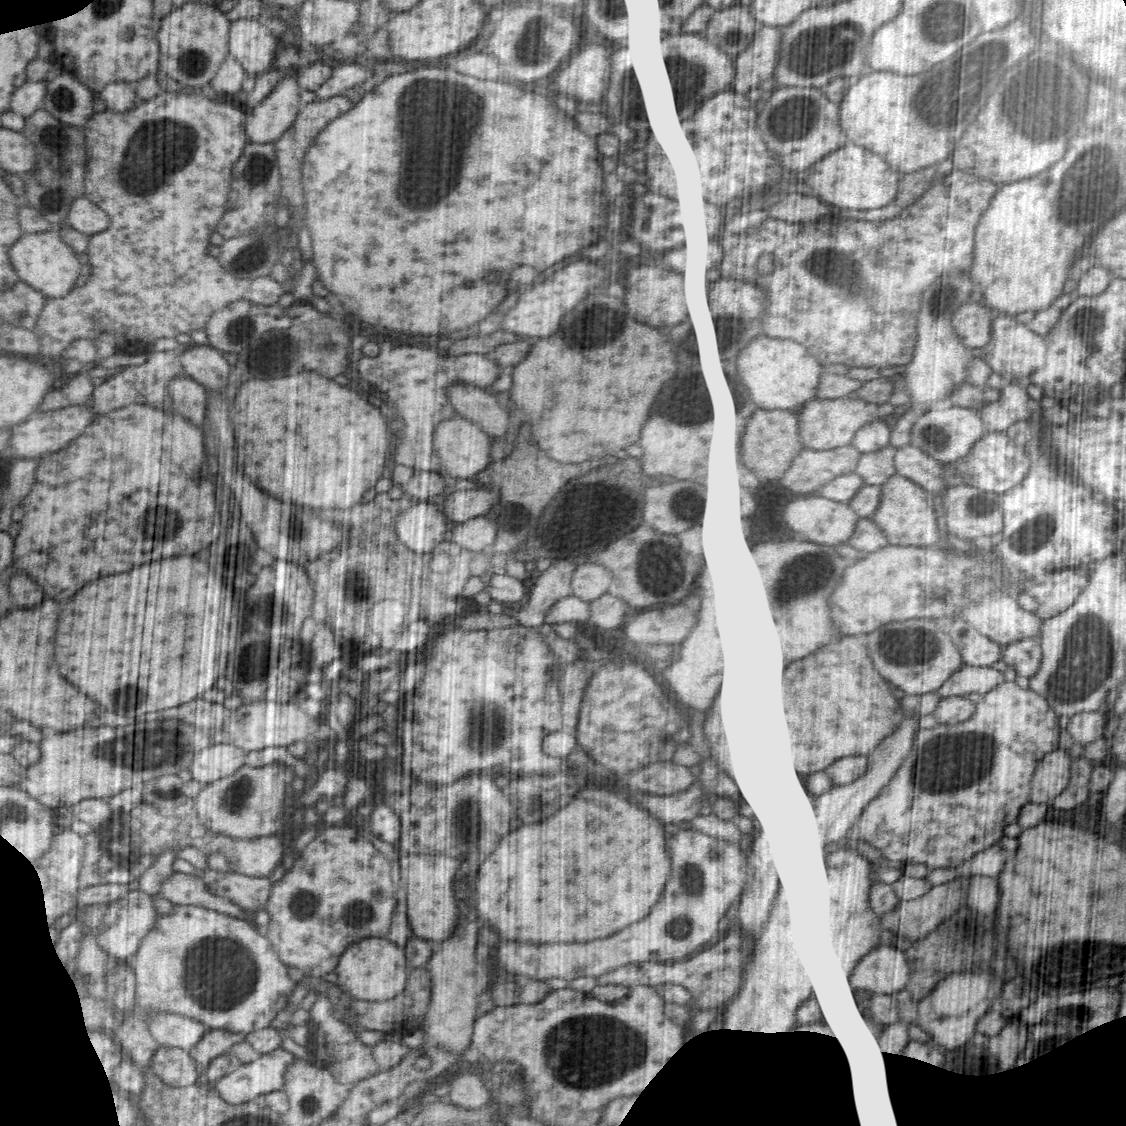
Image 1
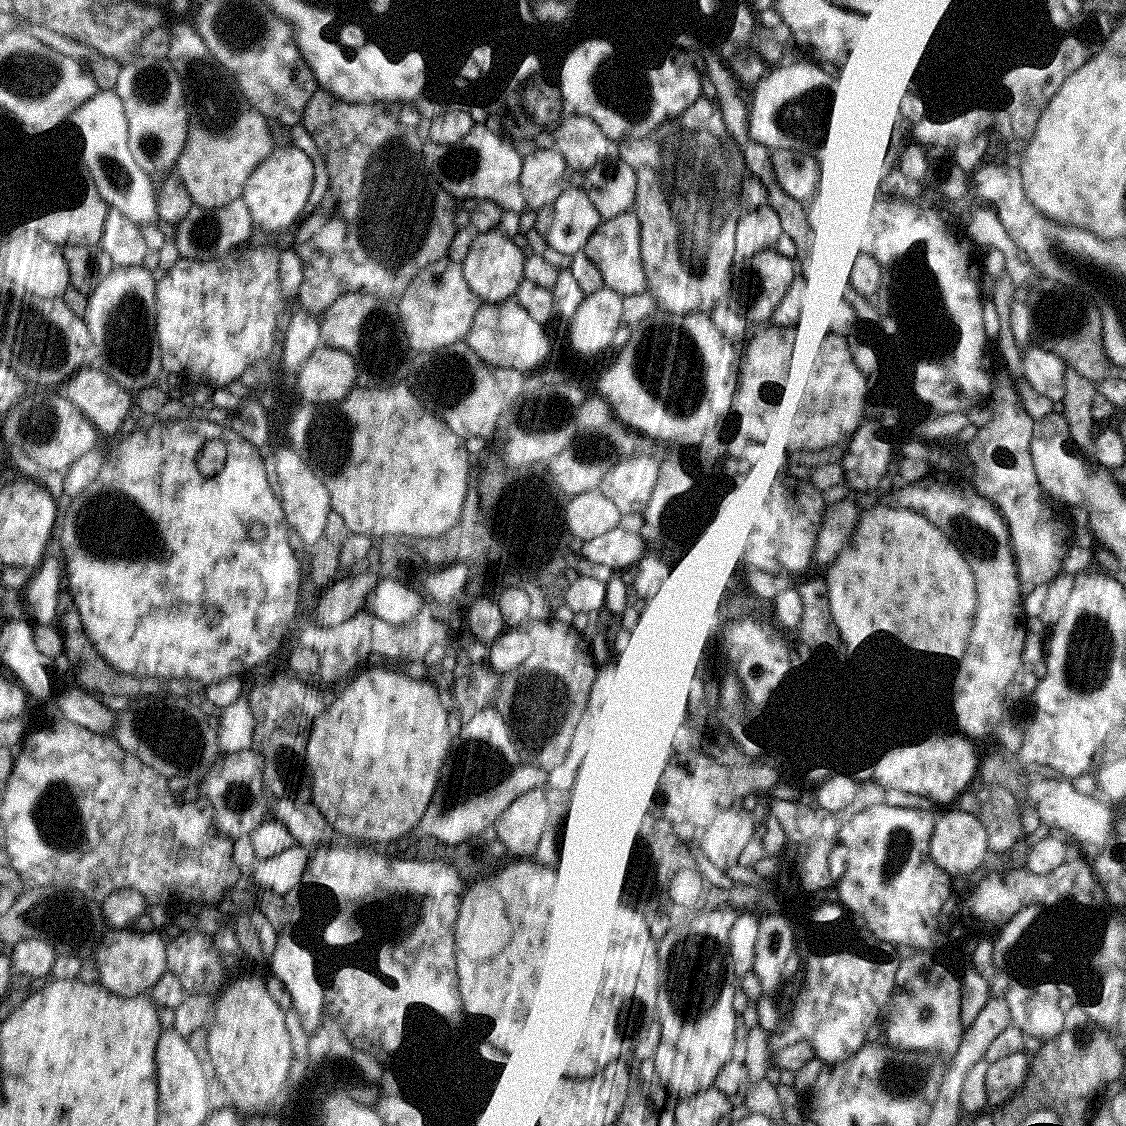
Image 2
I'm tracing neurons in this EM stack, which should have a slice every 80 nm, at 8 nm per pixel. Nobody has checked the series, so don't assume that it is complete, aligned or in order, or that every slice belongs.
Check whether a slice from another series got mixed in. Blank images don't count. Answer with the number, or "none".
none

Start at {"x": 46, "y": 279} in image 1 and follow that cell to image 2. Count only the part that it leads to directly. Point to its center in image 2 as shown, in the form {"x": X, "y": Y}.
{"x": 129, "y": 964}

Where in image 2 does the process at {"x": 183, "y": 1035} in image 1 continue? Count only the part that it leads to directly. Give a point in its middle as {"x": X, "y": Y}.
{"x": 972, "y": 1097}

